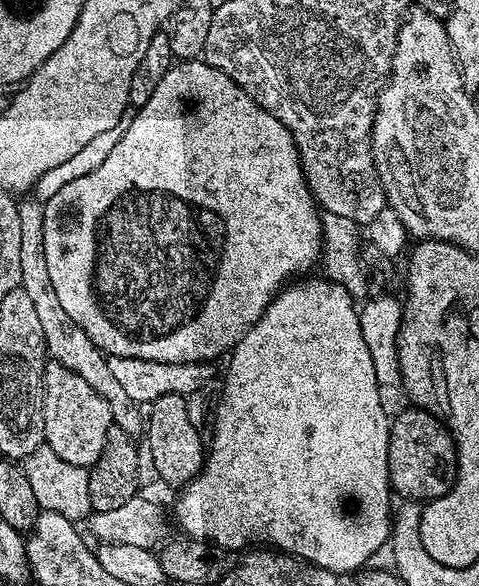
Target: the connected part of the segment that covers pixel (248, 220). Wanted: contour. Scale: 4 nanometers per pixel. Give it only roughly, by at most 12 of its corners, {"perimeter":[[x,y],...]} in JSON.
{"perimeter":[[171,64],[44,202],[112,357],[214,361],[322,255],[284,123]]}

